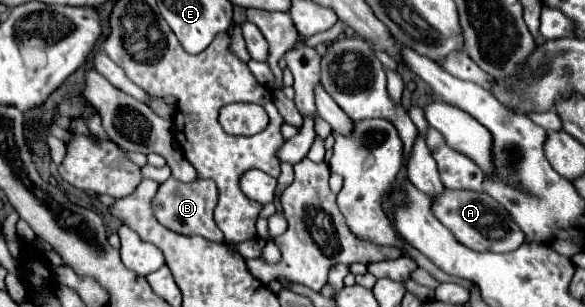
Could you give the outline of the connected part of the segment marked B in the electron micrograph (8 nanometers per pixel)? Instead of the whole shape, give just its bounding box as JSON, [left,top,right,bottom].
[154,177,226,243]

